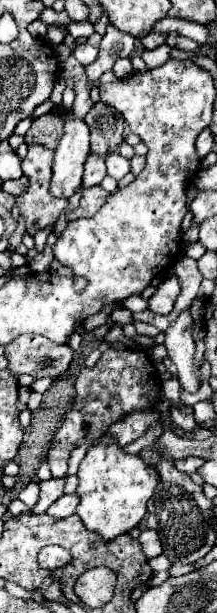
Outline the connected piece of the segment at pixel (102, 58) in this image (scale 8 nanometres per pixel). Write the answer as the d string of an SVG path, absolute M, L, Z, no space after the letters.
M108 25L106 35L102 37L102 43L100 43L98 59L86 67L88 79L90 81L98 81L100 75L104 75L106 71L112 69L116 59L130 57L132 51L134 51L134 41L136 39L132 39L130 35L124 35L122 31L116 31L114 27Z

